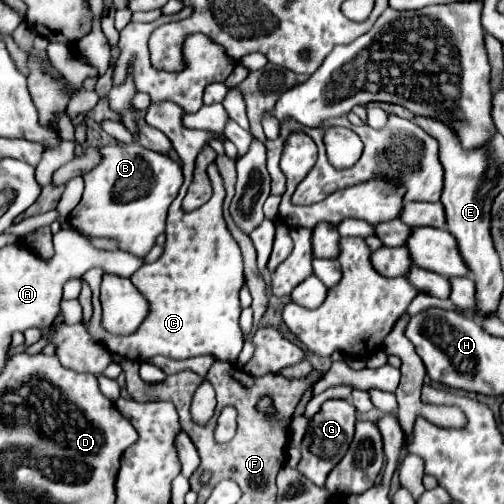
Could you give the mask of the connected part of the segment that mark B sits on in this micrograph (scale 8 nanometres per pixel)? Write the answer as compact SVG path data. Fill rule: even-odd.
M133 142L127 146L101 148L101 164L97 164L83 178L85 178L85 192L81 202L73 208L73 212L67 218L69 226L75 230L81 230L85 236L91 236L91 238L115 240L121 250L131 252L135 256L147 256L149 250L155 246L157 236L165 230L167 208L175 200L183 184L181 166L175 160L171 160L167 154L147 150L139 142Z

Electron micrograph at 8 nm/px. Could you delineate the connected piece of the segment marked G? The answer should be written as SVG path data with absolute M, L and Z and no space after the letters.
M327 400L321 410L311 418L309 430L301 442L301 462L297 470L305 474L309 480L313 480L317 486L323 486L327 480L327 472L339 464L339 460L345 456L355 432L355 406L351 406L347 400Z

